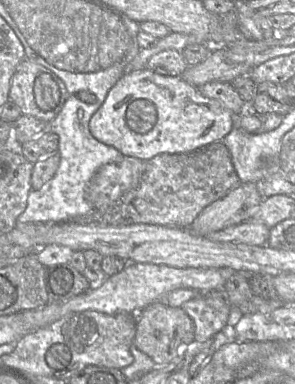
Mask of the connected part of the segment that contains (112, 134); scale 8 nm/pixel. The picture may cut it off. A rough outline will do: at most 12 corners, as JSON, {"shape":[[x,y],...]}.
{"shape":[[123,74],[89,121],[126,157],[220,142],[234,114],[182,77]]}

